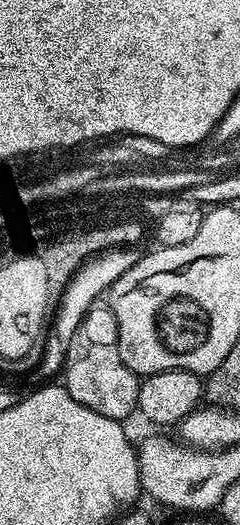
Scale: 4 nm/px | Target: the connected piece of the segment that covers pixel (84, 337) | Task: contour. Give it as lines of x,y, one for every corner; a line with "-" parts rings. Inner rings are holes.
108,299
96,300
87,314
83,314
83,322
79,322
79,330
75,330
65,351
63,387
75,402
87,406
87,410
95,410
95,414
103,414
103,418
125,422
129,415
137,412
141,380
123,362
118,342
119,326

